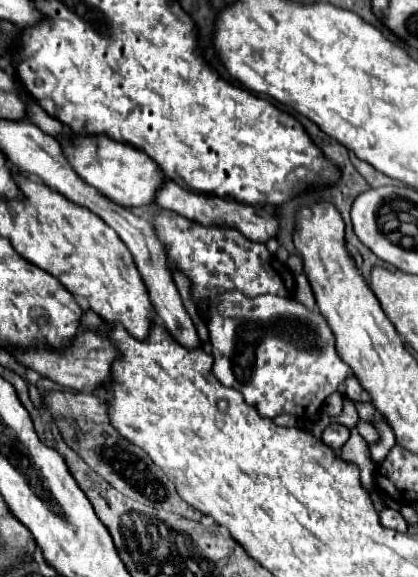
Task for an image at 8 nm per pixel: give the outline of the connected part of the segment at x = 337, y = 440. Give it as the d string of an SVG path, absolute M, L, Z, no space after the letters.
M330 423L324 431L322 431L322 441L332 447L332 449L340 449L350 437L350 431L348 427L340 425L340 423Z

